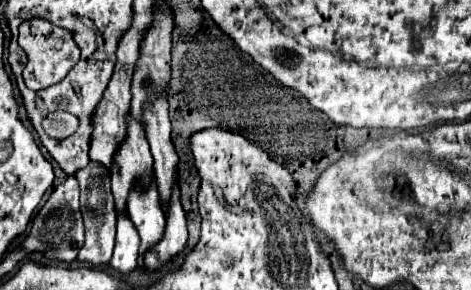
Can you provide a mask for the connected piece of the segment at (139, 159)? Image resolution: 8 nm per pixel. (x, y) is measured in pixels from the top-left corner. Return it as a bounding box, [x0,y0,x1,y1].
[111,112,153,212]

